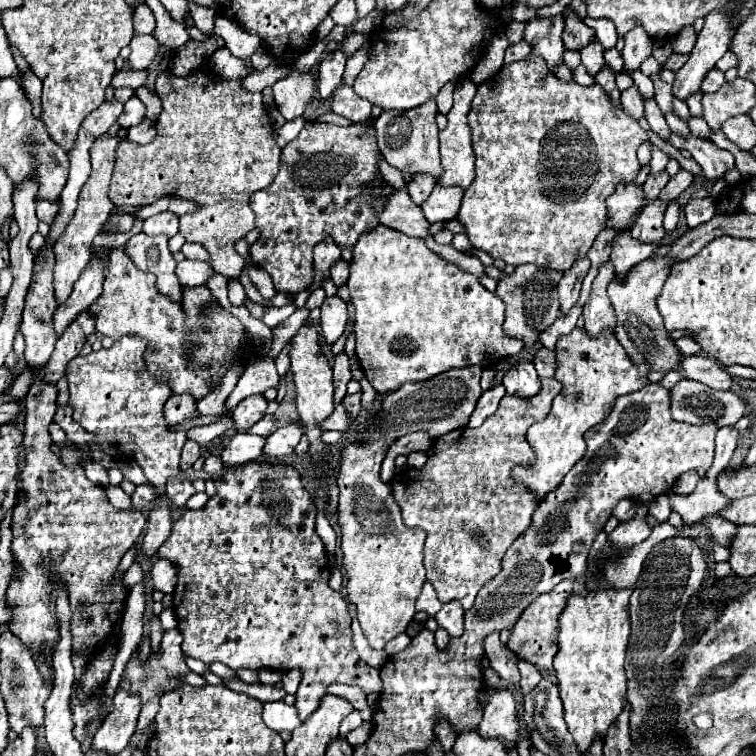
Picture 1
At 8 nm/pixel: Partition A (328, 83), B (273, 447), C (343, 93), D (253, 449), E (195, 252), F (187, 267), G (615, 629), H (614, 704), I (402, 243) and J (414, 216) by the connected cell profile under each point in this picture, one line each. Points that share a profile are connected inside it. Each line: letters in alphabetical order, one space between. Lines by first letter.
A
B
C
D
E
F
G H
I
J

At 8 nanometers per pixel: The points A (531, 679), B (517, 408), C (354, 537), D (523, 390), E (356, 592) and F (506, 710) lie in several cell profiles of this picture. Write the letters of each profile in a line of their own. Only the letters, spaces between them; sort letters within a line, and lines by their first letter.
A
B
C E
D
F

